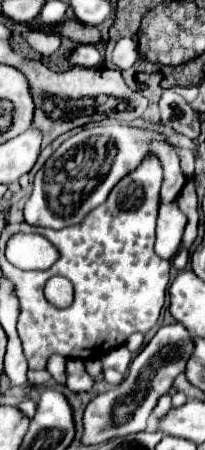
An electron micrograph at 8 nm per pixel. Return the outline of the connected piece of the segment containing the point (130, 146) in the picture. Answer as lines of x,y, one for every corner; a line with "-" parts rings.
122,123
100,125
94,129
84,129
64,141
36,173
32,195
24,207
26,223
50,229
62,229
80,223
88,211
98,207
108,197
120,179
124,179
130,171
134,171
134,167
138,167
138,163
142,163
146,155
158,157
164,169
160,203
172,203
180,195
186,181
180,169
176,147
166,141
166,135
154,129
128,127

